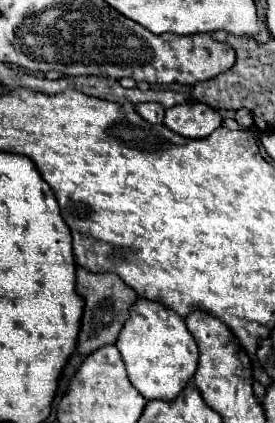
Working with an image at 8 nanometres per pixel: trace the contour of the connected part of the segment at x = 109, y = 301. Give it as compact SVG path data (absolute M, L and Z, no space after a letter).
M78 266L78 292L80 296L84 296L86 300L86 308L84 308L84 316L82 316L82 330L80 330L80 338L78 338L78 350L76 354L72 356L72 360L68 362L66 370L64 370L64 376L70 378L82 364L82 358L88 356L90 352L106 346L106 344L114 344L124 322L130 318L130 312L132 312L132 304L138 300L138 294L128 288L120 276L116 274L94 274L94 272L88 272L84 268Z

